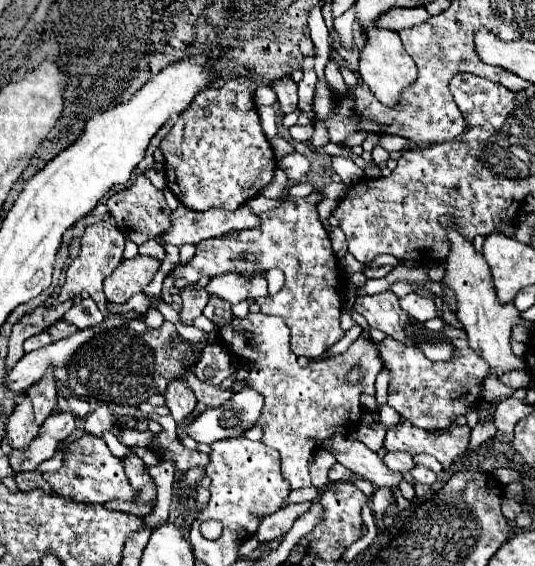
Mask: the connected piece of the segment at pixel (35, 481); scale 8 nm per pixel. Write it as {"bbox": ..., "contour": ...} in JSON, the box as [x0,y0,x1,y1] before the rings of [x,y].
{"bbox":[16,471,52,493],"contour":[[[20,471],[16,475],[16,481],[18,481],[18,487],[22,491],[32,491],[32,489],[42,489],[44,493],[52,493],[52,489],[48,487],[48,483],[44,481],[42,473],[40,471]]]}

